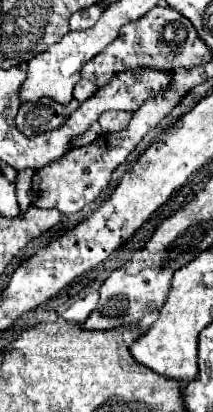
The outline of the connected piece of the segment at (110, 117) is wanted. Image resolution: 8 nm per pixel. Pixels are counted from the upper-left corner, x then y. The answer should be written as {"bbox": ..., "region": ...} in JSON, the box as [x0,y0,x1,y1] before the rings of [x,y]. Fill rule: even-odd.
{"bbox":[99,112,131,132],"region":[[[103,112],[99,116],[99,124],[103,128],[103,132],[115,132],[127,126],[127,122],[131,120],[129,112]]]}

